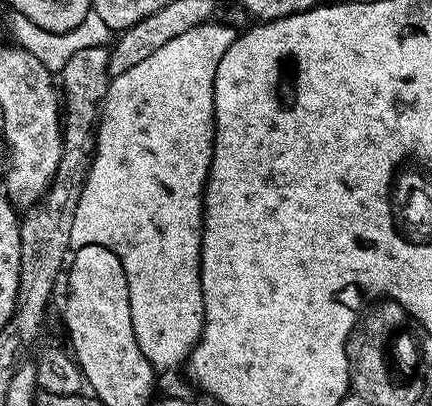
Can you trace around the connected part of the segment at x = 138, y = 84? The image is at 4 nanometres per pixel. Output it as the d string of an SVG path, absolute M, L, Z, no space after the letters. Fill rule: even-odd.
M206 23L199 27L191 27L191 31L186 31L185 34L171 39L166 45L159 47L159 51L154 51L136 67L131 67L131 71L123 71L123 75L112 78L109 89L105 93L101 118L98 121L97 145L93 154L92 167L95 168L95 173L101 173L101 177L105 177L105 189L111 189L111 207L113 207L117 229L119 229L112 252L117 260L123 263L128 283L129 321L132 324L132 333L144 357L158 374L165 373L168 369L177 369L180 365L182 368L188 362L190 353L201 338L207 316L207 302L203 299L201 286L201 219L205 200L205 180L209 177L209 168L213 158L213 136L217 130L215 127L215 71L219 71L219 63L225 60L227 47L233 45L233 40L238 35L236 28L213 24Z

